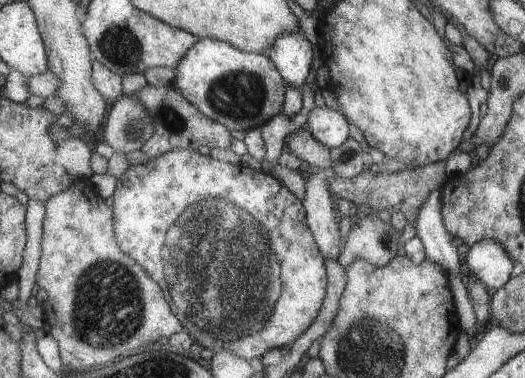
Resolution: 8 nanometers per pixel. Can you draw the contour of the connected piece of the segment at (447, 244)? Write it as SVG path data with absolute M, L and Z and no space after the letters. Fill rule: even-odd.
M432 190L417 213L416 237L420 238L427 259L447 274L459 278L459 258L452 236L443 226L440 213L440 191Z

